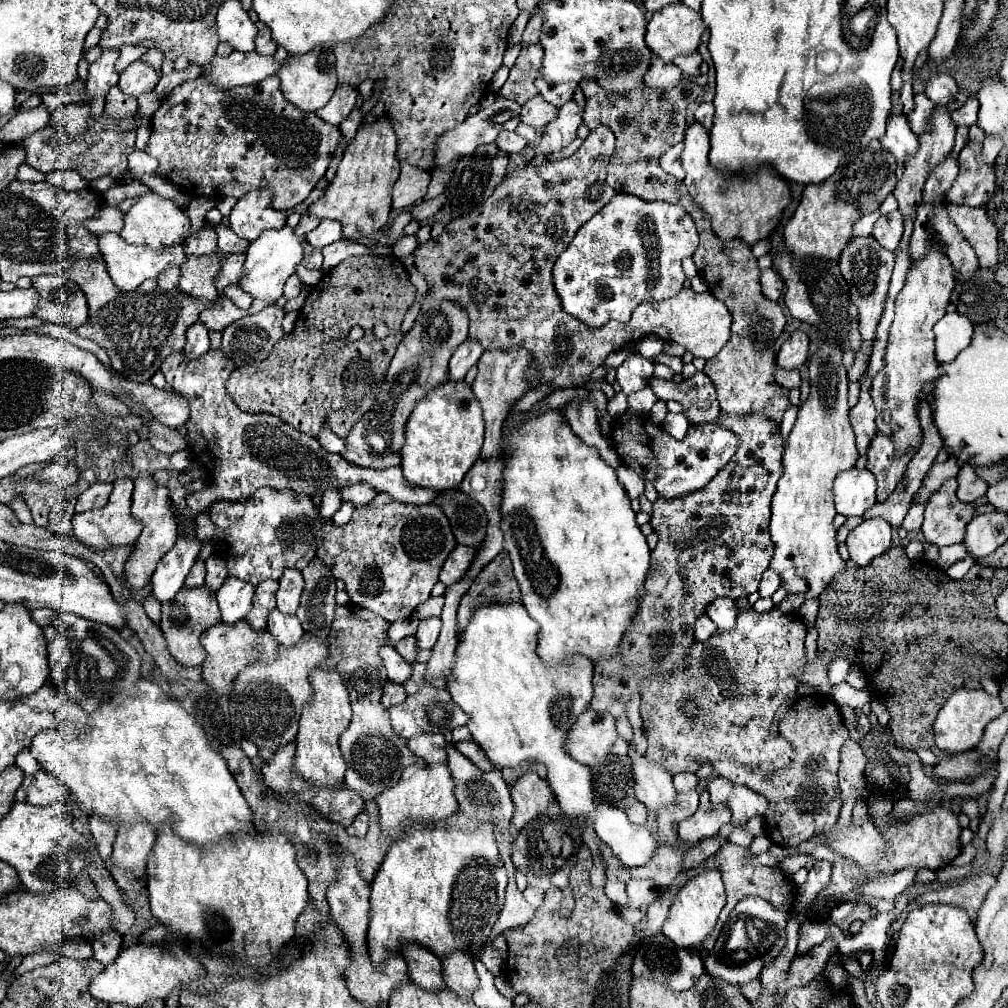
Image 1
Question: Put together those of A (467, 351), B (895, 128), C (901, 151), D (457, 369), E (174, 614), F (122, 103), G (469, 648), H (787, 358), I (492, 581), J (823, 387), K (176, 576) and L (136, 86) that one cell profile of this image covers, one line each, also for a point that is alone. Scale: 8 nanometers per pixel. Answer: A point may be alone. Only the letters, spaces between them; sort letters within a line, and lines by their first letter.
A D
B C
E
F
G
H
I
J
K
L

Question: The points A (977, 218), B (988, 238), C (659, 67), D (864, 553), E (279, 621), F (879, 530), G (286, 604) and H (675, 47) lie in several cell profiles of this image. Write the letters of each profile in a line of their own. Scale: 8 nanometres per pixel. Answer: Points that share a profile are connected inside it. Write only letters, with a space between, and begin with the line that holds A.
A B
C
D F
E
G
H

